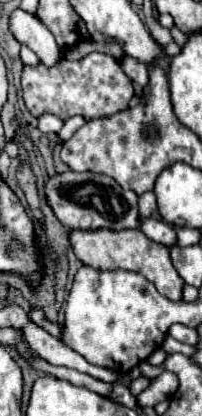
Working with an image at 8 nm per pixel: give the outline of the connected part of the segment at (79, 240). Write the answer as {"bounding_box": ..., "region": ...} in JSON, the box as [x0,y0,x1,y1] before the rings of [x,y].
{"bounding_box":[69,229,183,301],"region":[[[129,229],[129,231],[69,231],[69,241],[73,247],[73,253],[77,259],[81,259],[85,265],[95,267],[95,269],[125,269],[125,271],[135,271],[147,277],[161,295],[169,297],[171,301],[181,301],[183,299],[183,279],[175,271],[171,259],[169,259],[169,249],[161,243],[155,243],[143,235],[141,229]]]}

